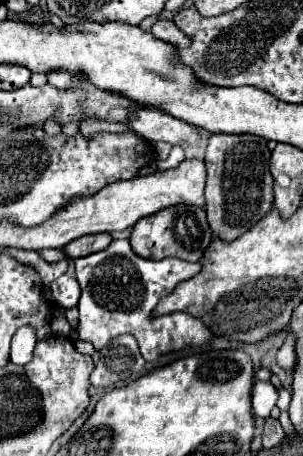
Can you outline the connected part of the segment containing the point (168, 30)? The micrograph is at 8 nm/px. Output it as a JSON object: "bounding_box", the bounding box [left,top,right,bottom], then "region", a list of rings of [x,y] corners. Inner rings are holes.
{"bounding_box":[152,19,192,49],"region":[[[164,19],[156,21],[156,23],[152,25],[152,35],[158,37],[158,39],[162,39],[162,41],[166,41],[166,43],[172,43],[172,45],[178,47],[178,49],[186,49],[186,47],[192,45],[192,39],[190,39],[188,35],[184,35],[184,33],[176,27],[174,21],[164,21]]]}

